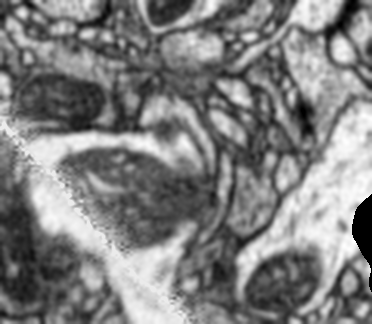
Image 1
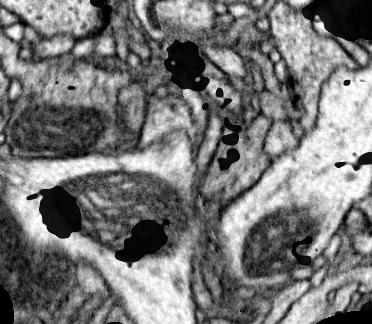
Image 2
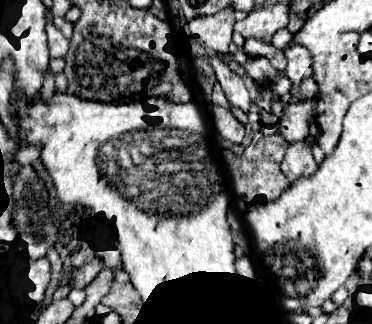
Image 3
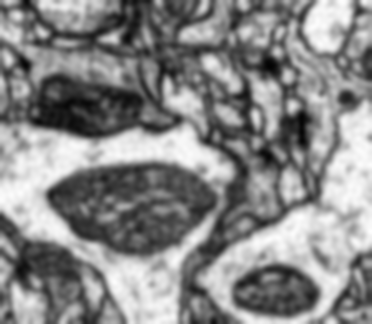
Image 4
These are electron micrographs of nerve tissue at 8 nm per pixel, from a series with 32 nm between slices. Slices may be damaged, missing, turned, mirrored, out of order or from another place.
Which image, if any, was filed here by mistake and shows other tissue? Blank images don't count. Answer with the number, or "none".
none

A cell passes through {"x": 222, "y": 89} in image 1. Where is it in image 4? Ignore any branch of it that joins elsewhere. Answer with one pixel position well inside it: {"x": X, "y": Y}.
{"x": 217, "y": 63}

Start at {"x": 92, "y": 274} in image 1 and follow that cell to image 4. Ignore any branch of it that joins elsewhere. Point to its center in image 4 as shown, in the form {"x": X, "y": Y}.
{"x": 93, "y": 288}

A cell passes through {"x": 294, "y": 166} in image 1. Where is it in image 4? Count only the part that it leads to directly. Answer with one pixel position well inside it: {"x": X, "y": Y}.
{"x": 293, "y": 187}

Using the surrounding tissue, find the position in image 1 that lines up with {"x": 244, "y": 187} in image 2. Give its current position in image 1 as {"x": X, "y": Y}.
{"x": 260, "y": 226}

